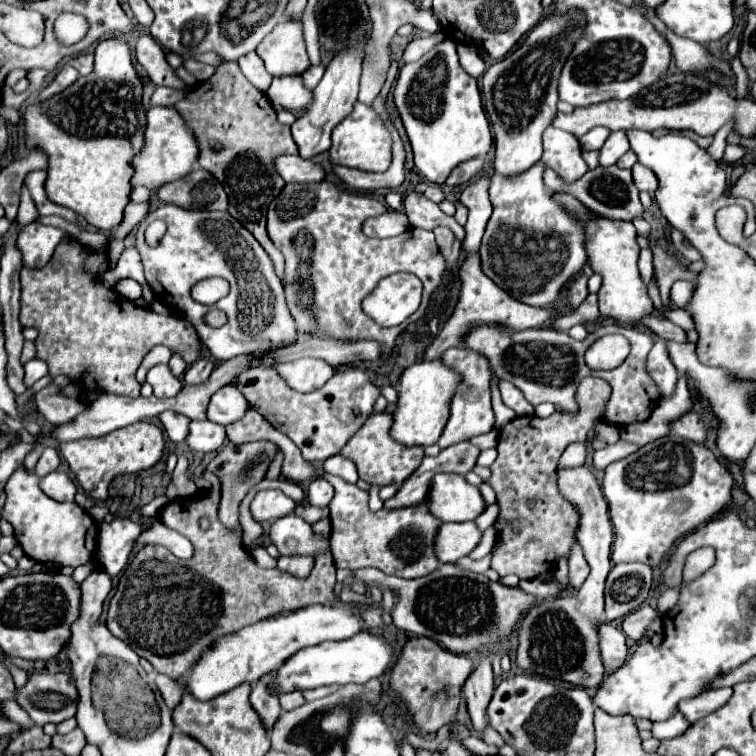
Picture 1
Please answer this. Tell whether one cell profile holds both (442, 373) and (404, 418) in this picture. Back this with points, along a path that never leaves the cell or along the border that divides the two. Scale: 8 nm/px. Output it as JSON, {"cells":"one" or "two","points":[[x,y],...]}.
{"cells":"one","points":[[429,381]]}

